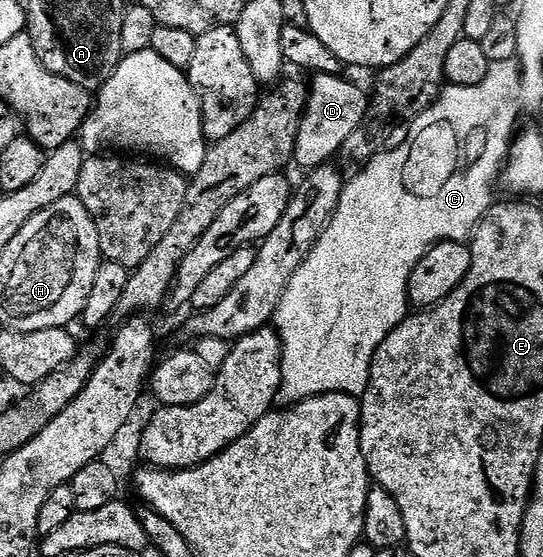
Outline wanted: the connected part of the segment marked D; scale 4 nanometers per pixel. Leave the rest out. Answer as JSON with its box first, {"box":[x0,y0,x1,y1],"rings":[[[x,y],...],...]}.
{"box":[293,75,368,169],"rings":[[[314,75],[308,87],[306,112],[300,121],[300,133],[296,137],[293,162],[305,169],[313,169],[331,162],[333,155],[342,150],[344,141],[356,133],[368,106],[367,92],[362,92],[342,75]]]}

